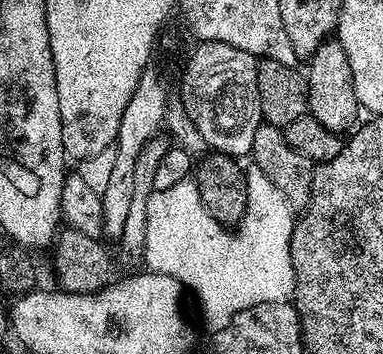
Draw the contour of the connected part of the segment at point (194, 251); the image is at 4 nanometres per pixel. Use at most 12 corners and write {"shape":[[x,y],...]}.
{"shape":[[190,177],[154,190],[145,266],[211,332],[293,296],[293,218],[236,229]]}

